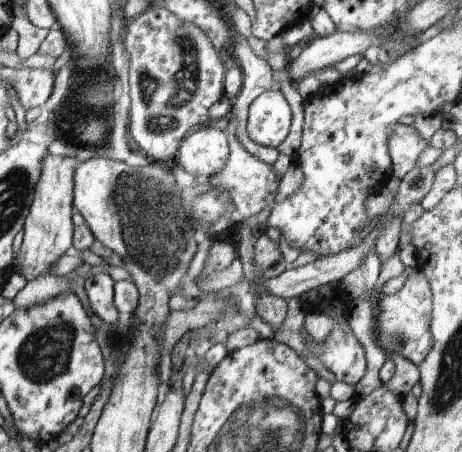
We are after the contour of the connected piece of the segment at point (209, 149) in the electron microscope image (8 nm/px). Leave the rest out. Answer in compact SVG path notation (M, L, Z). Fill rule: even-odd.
M205 124L182 139L176 161L185 171L204 180L225 165L229 152L226 132Z

